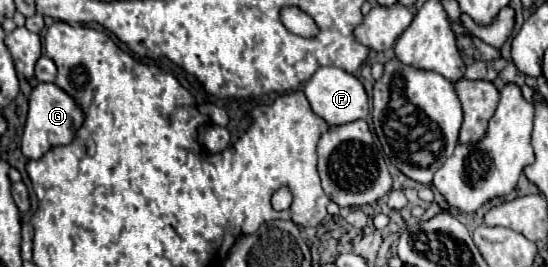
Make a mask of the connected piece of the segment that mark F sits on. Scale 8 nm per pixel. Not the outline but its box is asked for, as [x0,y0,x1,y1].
[304,68,370,126]

